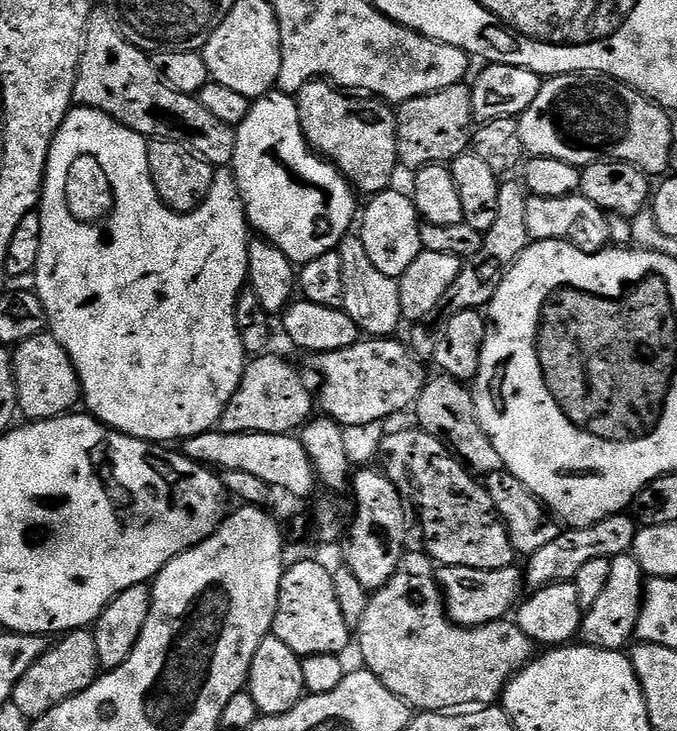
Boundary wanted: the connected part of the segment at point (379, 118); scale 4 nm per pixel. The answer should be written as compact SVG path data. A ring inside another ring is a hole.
M322 79L306 82L294 99L302 134L317 156L333 164L361 197L371 198L389 191L388 183L400 159L393 105L379 98L353 94Z

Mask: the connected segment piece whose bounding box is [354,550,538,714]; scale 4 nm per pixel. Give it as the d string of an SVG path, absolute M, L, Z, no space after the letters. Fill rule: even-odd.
M405 551L404 557L398 562L398 570L390 578L390 582L386 582L386 586L382 586L376 592L371 593L368 597L368 605L366 606L366 614L362 618L362 622L354 630L354 640L360 643L360 656L364 659L363 667L367 671L372 672L378 678L378 682L382 682L382 686L386 686L386 690L390 690L390 694L398 694L398 698L402 698L408 703L408 707L420 712L447 712L455 713L457 710L472 710L477 706L492 706L503 697L504 687L515 678L516 675L525 668L527 664L532 663L538 652L536 641L523 632L511 619L495 620L489 624L483 624L477 628L460 628L448 616L448 612L444 609L444 593L440 591L440 582L437 573L434 571L434 561L427 551L412 552Z

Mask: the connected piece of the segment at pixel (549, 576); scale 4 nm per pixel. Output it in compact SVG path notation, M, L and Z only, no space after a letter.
M628 514L611 516L602 522L594 522L594 526L561 531L560 536L554 538L554 542L549 542L547 546L542 546L542 550L527 557L525 564L528 565L523 565L522 568L523 583L527 587L529 584L529 589L535 590L551 584L567 584L575 581L578 570L582 570L582 566L586 566L586 562L591 562L594 558L606 558L612 561L616 556L629 555L637 531L638 525L635 519Z

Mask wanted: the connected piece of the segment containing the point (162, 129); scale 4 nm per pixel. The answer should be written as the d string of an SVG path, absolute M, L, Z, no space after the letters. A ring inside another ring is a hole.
M103 6L92 9L84 31L84 49L80 55L80 73L76 75L73 101L82 108L102 110L122 126L134 130L145 138L174 140L191 149L213 166L231 165L236 149L235 127L226 122L218 122L218 118L214 118L214 114L210 114L210 110L202 106L199 98L182 94L165 82L154 70L149 53L129 42L124 36L117 17L113 13L112 16Z

